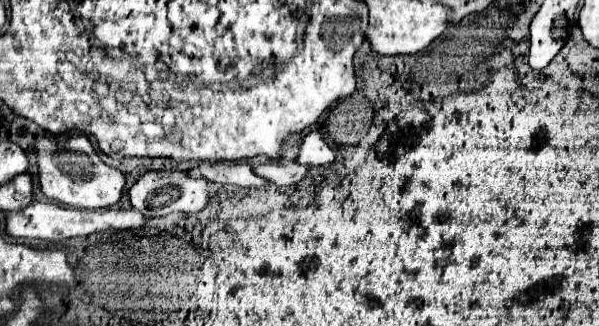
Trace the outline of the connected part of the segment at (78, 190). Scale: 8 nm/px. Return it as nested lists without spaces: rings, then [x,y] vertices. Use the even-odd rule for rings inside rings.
[[[71,135],[61,141],[57,137],[39,137],[33,149],[37,153],[39,185],[45,197],[75,209],[105,209],[119,203],[125,175],[101,161],[87,135]],[[77,153],[85,153],[89,159],[77,159]]]

